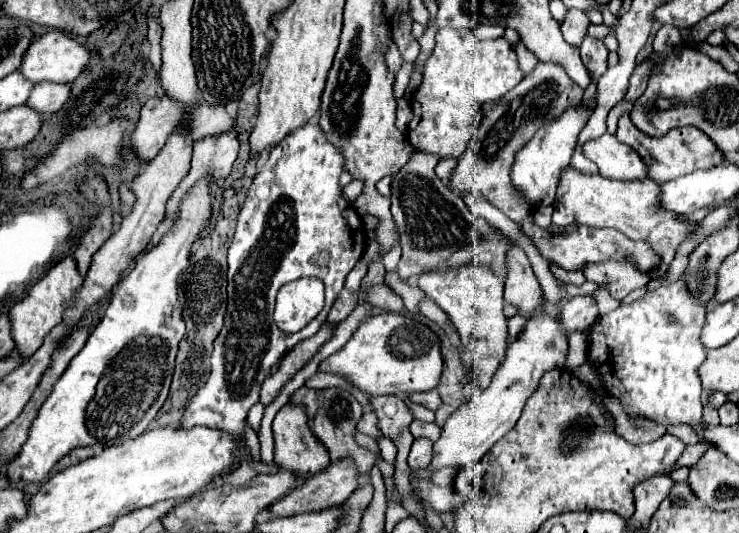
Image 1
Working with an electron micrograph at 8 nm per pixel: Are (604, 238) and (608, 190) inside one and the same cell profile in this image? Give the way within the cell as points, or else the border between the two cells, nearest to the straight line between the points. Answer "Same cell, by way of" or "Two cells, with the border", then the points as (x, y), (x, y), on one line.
Two cells, with the border (552, 224), (558, 227), (580, 224), (593, 228), (620, 230), (630, 239), (649, 243), (654, 248), (654, 251), (661, 255), (661, 262)

